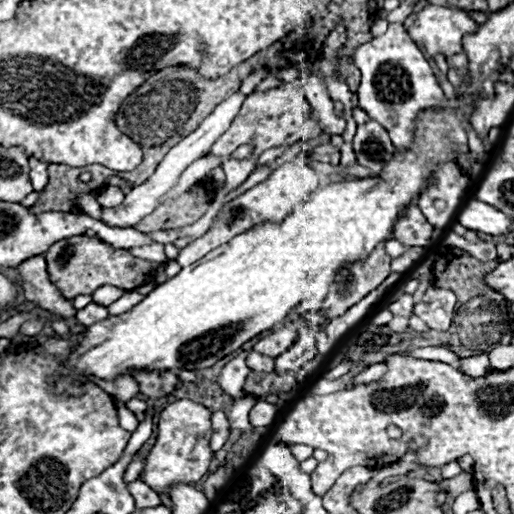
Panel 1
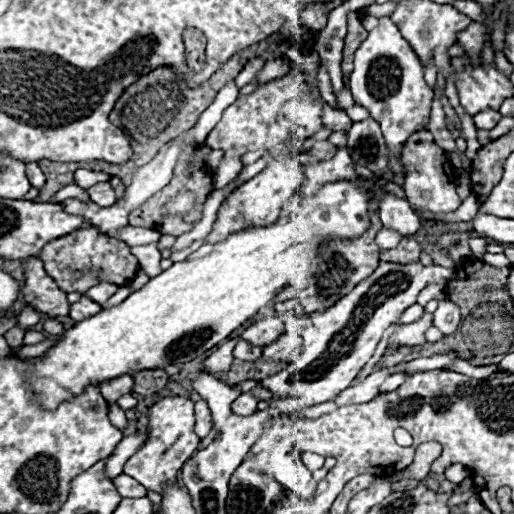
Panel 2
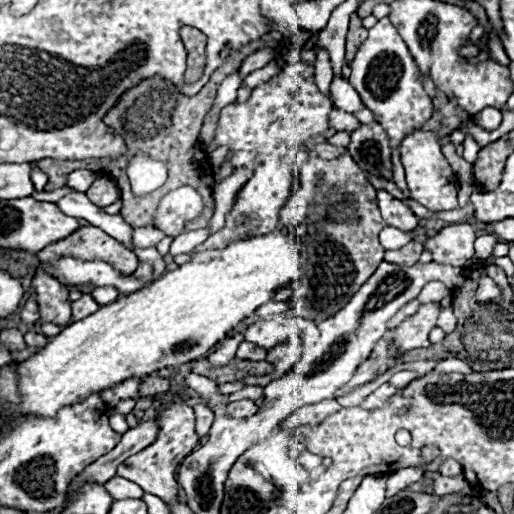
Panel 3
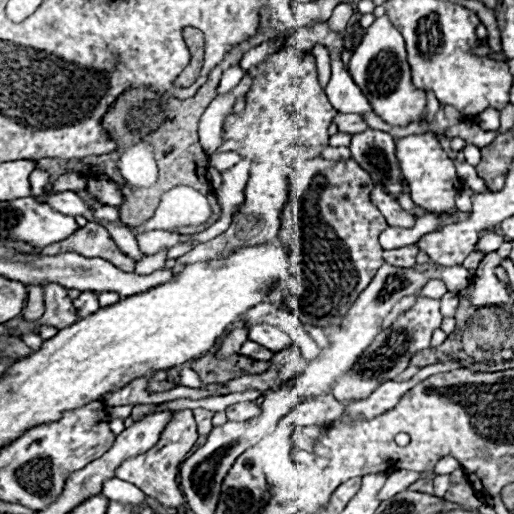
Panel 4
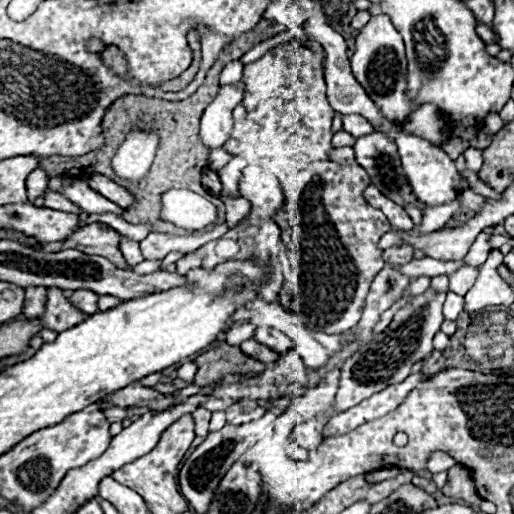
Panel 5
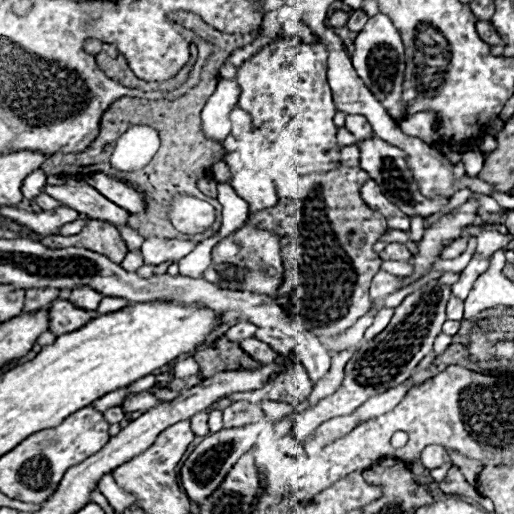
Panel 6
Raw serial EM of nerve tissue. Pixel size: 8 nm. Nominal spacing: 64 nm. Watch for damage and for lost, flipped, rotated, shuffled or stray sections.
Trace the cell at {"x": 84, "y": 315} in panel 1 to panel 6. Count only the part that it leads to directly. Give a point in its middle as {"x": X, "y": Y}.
{"x": 86, "y": 298}

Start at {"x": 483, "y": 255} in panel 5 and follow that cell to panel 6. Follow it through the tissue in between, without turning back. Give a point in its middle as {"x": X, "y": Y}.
{"x": 489, "y": 241}

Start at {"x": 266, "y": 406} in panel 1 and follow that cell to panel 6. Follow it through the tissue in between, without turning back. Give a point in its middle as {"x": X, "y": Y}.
{"x": 241, "y": 414}

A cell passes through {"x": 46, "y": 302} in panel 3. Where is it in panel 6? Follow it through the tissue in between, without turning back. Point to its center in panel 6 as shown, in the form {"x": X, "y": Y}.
{"x": 64, "y": 317}

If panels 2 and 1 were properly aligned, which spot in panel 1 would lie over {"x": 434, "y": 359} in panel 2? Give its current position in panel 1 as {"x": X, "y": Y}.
{"x": 425, "y": 352}

